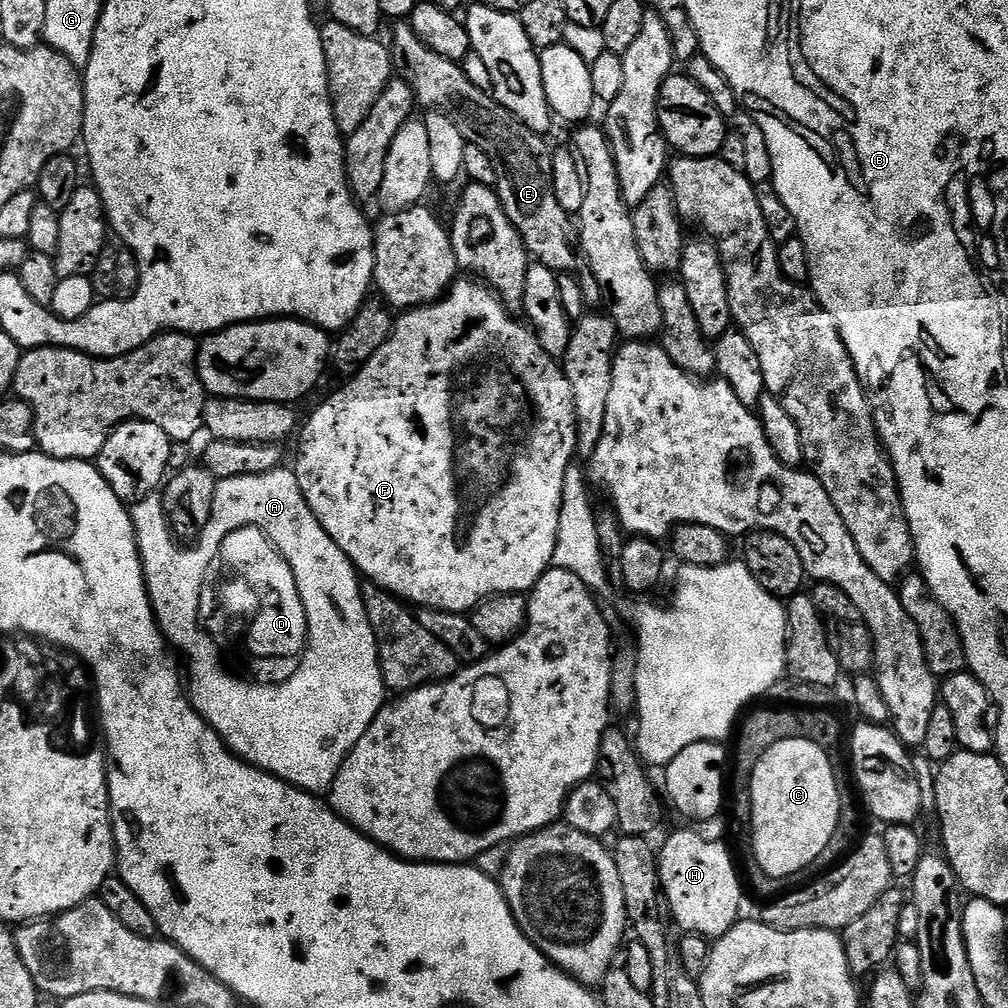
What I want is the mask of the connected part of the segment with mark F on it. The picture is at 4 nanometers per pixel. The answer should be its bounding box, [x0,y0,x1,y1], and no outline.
[294,278,576,614]

